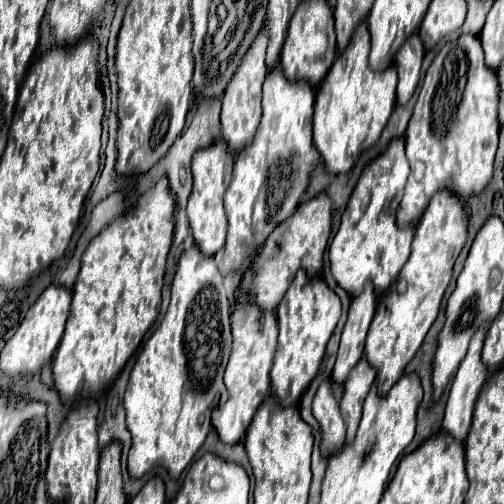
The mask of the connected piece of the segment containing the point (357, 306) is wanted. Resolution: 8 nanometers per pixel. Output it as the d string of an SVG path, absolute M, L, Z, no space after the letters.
M364 284L364 292L356 298L352 298L348 308L348 320L342 330L338 358L334 364L332 380L342 384L348 376L348 372L358 364L358 360L364 354L364 338L368 332L368 326L374 318L376 308L376 296L372 284Z

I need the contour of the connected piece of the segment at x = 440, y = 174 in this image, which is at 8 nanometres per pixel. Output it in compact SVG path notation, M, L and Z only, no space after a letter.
M462 34L456 40L456 44L446 44L444 48L440 48L440 52L432 60L424 76L424 82L414 106L414 114L404 134L406 158L410 162L410 178L406 182L404 196L398 208L398 224L416 224L438 188L448 188L460 198L470 198L484 190L484 186L492 178L494 154L498 146L498 128L500 128L498 94L500 94L498 76L494 70L490 70L484 64L484 54L482 54L478 36Z

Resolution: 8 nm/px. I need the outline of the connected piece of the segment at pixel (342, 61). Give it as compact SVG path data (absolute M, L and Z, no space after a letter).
M360 22L348 48L336 56L316 92L314 146L330 174L348 172L362 152L362 146L369 148L376 143L396 104L396 68L390 66L384 72L374 72L368 66L368 54L370 34L366 22Z

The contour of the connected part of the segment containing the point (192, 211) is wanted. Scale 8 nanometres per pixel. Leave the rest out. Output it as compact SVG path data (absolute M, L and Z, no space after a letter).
M218 140L212 146L198 150L192 158L194 186L192 186L186 214L190 220L190 228L192 228L192 236L196 240L196 246L206 256L214 256L224 246L224 240L226 240L226 214L224 214L222 198L224 198L224 192L230 184L232 164L234 164L234 154L228 150L224 140Z

